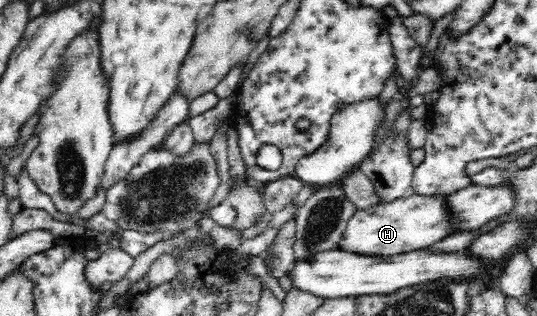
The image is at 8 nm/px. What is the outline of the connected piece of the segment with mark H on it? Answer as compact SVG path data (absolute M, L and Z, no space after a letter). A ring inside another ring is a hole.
M416 193L398 197L388 203L372 205L358 210L350 219L337 249L368 257L390 257L411 251L428 249L429 246L453 235L453 223L446 212L441 195L425 196Z

